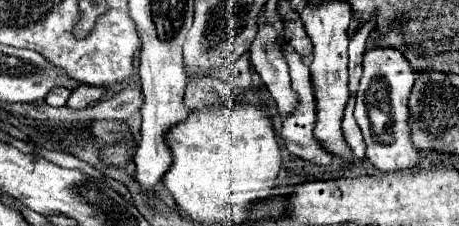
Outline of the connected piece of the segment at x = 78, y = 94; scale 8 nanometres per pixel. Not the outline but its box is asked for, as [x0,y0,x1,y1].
[67,85,105,109]

